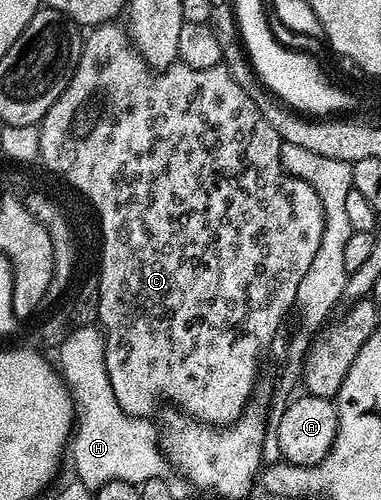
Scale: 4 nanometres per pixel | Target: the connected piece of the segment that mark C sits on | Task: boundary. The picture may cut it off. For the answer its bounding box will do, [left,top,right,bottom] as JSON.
[38,23,324,426]

